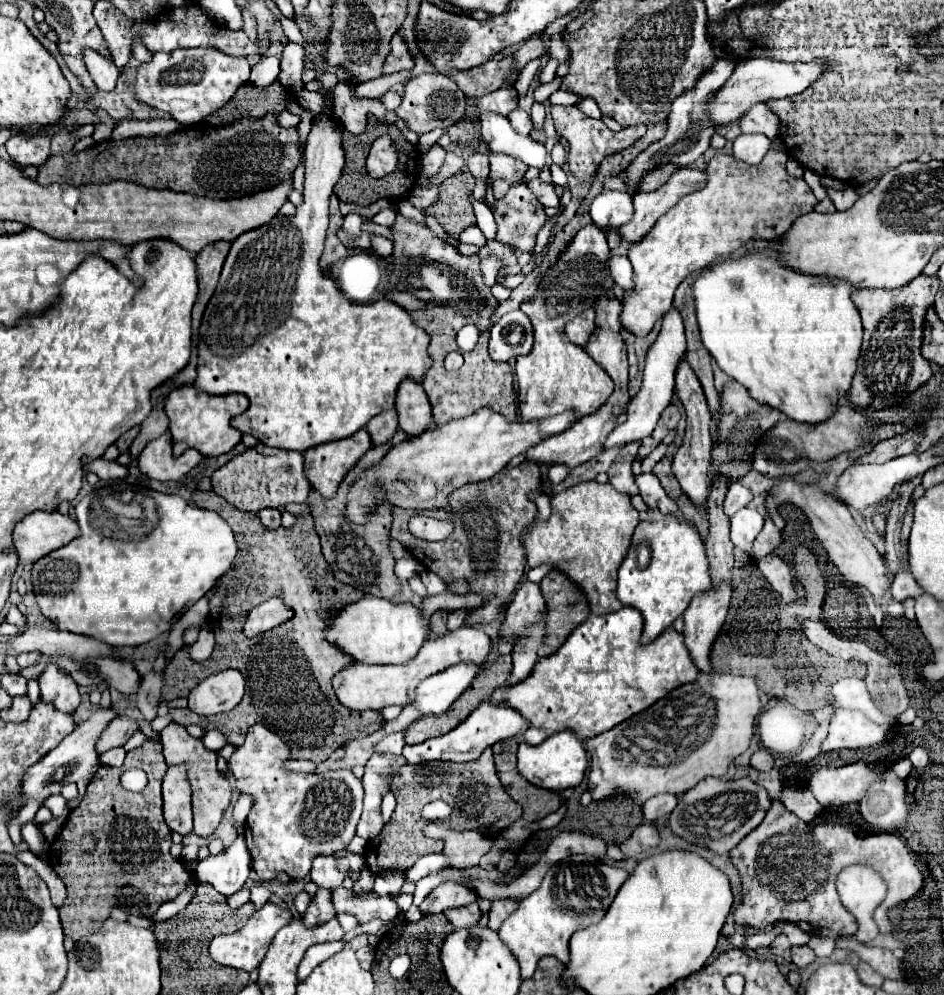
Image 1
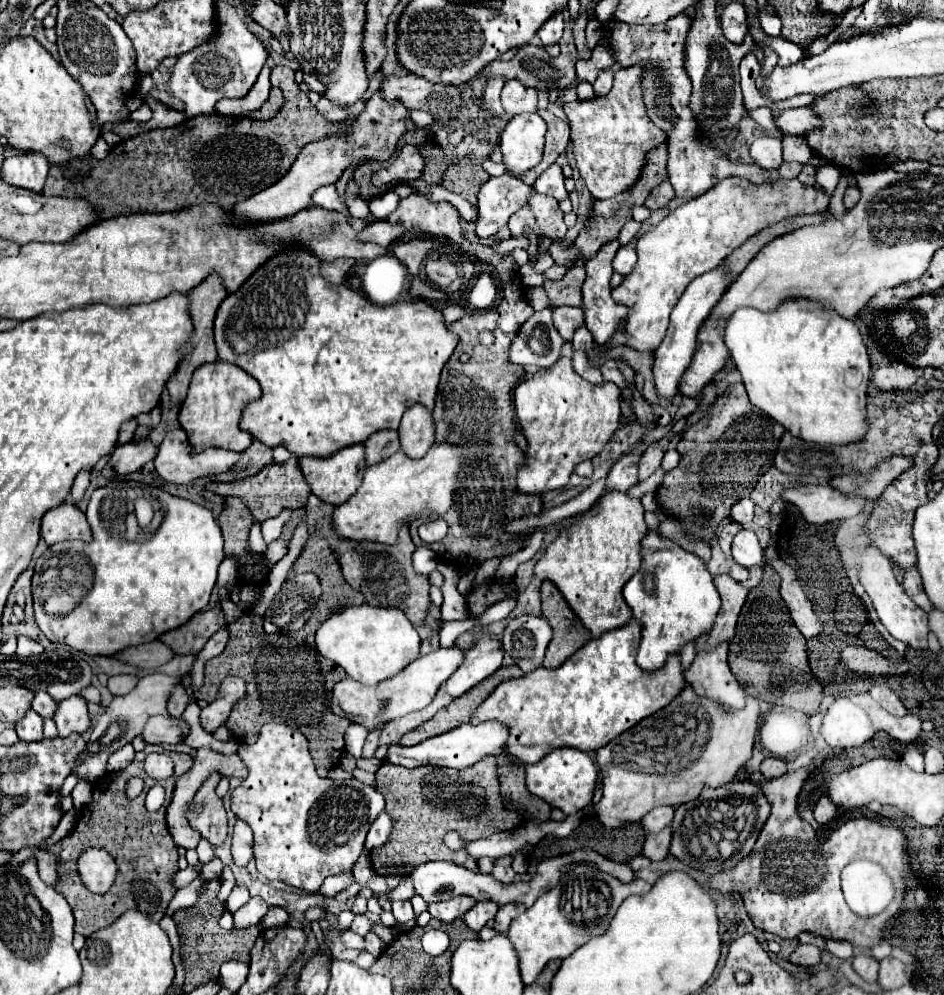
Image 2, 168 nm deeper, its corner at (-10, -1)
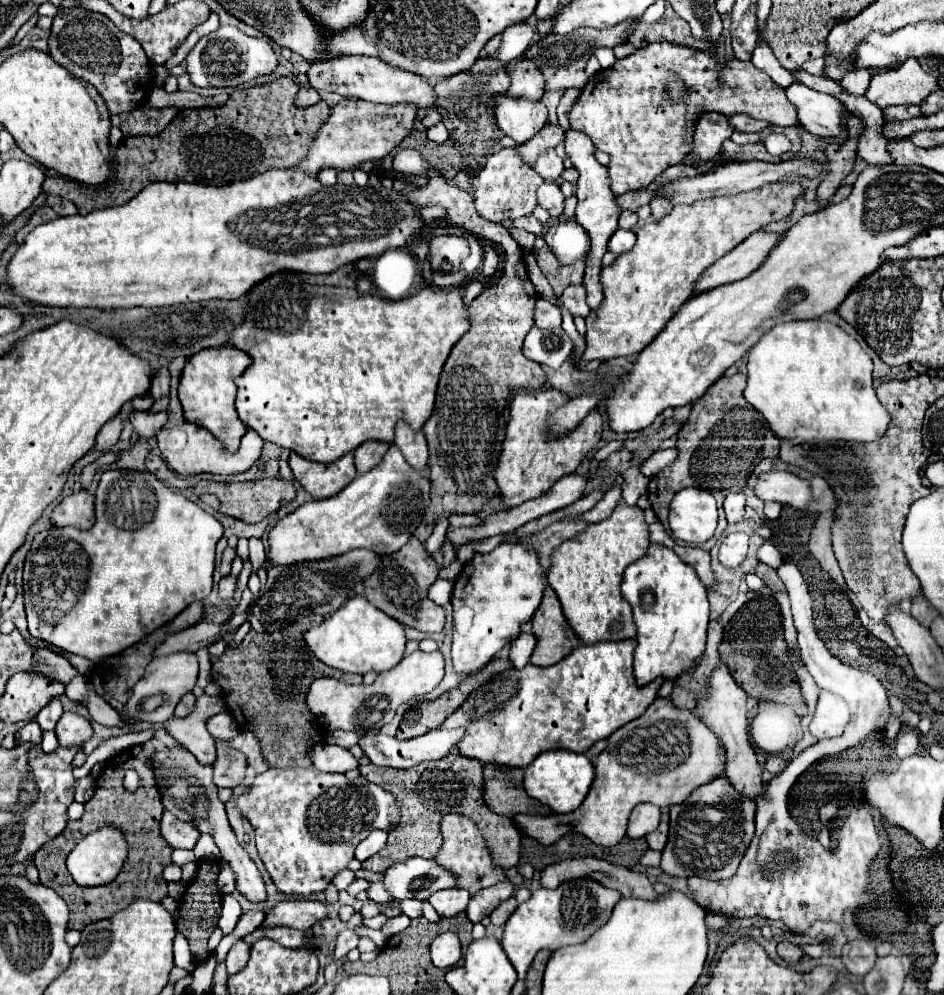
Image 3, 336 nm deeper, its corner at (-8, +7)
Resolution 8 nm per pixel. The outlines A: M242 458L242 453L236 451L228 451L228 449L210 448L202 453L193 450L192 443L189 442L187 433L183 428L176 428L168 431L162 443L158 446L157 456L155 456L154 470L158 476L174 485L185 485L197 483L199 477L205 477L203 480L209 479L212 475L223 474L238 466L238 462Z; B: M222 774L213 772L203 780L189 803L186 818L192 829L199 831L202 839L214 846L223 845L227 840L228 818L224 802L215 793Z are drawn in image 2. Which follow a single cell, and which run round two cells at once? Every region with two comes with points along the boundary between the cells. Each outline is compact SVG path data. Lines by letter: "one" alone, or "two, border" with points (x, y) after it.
A: one
B: one

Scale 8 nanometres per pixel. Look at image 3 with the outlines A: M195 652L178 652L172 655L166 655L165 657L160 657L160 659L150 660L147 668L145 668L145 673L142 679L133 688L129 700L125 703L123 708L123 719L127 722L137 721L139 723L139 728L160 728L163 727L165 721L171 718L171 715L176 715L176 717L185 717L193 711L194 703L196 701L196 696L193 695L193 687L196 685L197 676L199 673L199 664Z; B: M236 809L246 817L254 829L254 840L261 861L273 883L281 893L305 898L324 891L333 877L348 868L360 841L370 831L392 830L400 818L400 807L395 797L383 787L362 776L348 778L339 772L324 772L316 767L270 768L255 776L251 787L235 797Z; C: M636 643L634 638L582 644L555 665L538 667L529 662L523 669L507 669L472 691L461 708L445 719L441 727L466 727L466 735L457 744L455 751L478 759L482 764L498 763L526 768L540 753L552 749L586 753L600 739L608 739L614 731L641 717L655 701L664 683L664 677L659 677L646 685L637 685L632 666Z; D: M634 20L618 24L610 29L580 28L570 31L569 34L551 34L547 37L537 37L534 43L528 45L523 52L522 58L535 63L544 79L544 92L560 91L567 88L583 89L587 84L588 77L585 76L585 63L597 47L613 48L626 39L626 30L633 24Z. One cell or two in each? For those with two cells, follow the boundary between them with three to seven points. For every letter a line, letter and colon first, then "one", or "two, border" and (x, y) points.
A: two, border (191, 692), (186, 693), (176, 703), (173, 710), (174, 714)
B: one
C: one
D: one

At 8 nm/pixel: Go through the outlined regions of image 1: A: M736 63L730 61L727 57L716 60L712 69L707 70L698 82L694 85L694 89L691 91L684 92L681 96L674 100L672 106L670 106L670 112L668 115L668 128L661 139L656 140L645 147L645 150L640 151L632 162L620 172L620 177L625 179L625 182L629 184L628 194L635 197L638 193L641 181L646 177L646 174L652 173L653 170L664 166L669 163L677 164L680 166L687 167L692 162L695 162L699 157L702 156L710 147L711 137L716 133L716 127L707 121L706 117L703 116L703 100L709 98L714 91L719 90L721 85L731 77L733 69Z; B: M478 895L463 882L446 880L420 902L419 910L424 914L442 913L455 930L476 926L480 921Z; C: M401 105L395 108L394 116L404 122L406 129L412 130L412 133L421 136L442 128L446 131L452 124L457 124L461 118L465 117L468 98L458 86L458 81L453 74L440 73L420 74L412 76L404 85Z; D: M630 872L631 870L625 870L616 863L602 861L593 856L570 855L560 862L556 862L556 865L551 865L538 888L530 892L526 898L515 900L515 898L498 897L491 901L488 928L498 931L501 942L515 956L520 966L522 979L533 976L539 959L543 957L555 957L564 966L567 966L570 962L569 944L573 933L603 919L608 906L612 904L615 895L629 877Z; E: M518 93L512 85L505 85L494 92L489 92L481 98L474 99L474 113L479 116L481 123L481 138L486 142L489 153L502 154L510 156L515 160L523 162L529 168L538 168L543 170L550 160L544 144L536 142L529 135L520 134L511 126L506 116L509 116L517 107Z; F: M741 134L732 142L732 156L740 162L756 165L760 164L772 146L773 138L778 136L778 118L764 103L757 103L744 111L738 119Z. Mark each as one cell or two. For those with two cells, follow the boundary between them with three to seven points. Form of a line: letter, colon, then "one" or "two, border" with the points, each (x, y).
A: one
B: two, border (476, 903), (472, 902), (458, 907), (448, 907), (442, 913)
C: one
D: two, border (520, 900), (517, 907), (500, 924), (498, 930)
E: two, border (479, 116), (484, 112), (494, 112), (505, 117)
F: two, border (741, 133), (762, 133), (771, 141)

